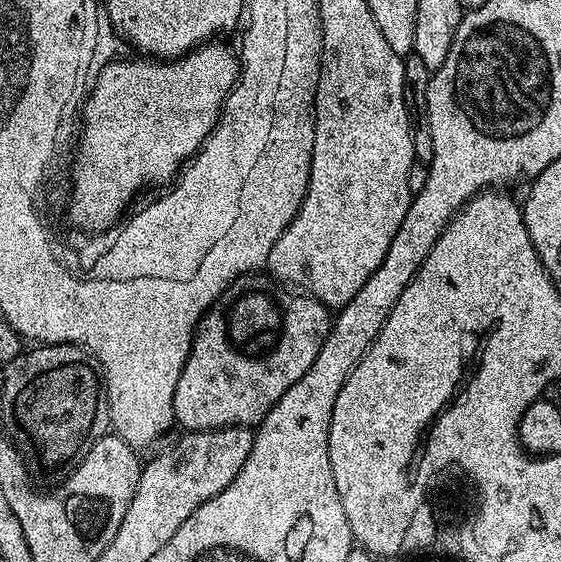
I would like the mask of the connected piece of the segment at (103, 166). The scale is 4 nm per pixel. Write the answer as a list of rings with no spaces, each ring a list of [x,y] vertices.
[[[206,43],[190,53],[172,59],[113,61],[100,66],[101,74],[93,85],[81,161],[77,161],[77,194],[73,200],[73,218],[88,232],[102,232],[128,202],[129,193],[145,181],[161,181],[177,169],[177,161],[187,159],[213,130],[221,108],[239,76],[239,57],[221,43]]]

